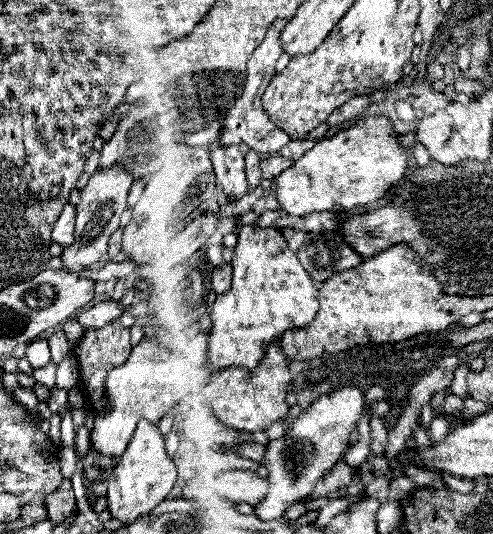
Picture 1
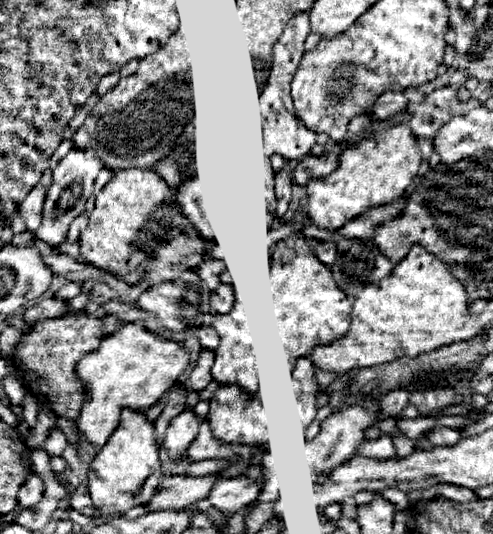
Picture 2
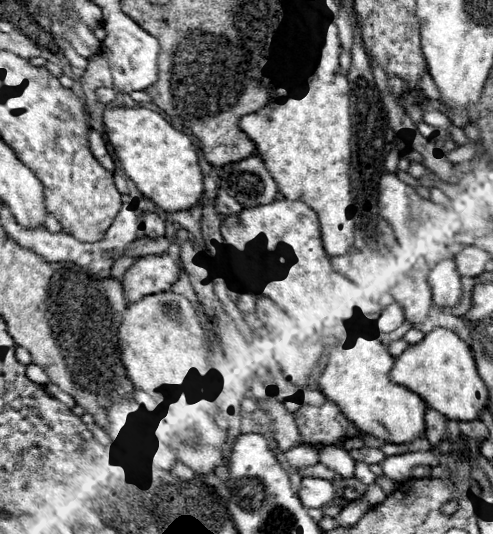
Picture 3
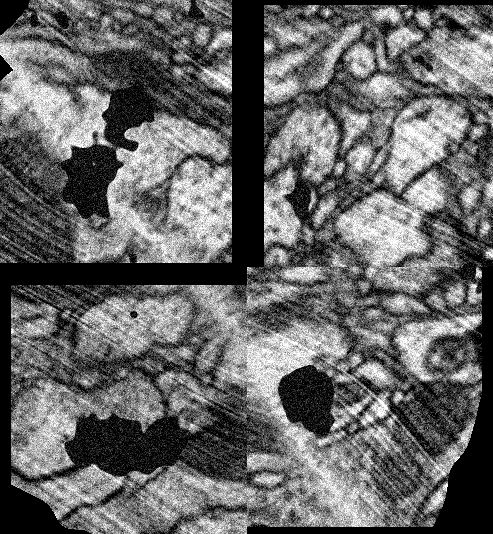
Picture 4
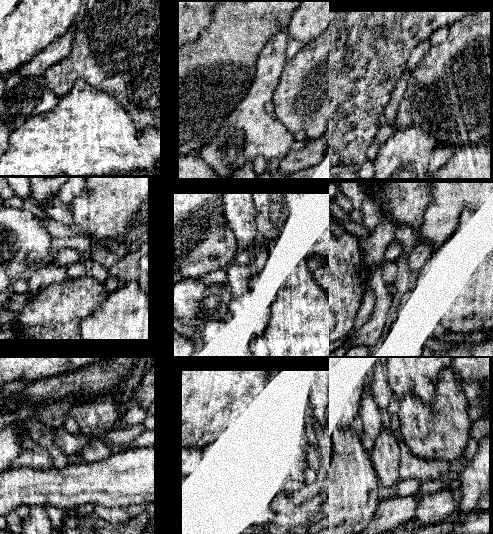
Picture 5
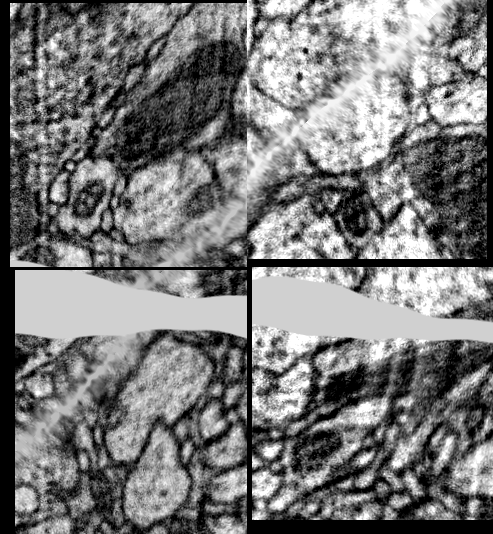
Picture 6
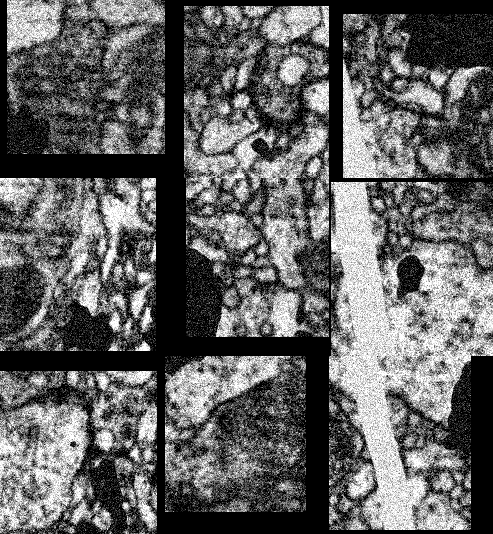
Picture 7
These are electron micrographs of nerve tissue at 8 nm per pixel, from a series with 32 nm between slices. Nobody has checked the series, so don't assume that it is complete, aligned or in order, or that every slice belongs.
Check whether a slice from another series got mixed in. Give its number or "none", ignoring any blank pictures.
7

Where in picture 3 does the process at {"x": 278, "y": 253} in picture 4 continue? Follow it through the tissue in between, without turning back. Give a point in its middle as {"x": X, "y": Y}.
{"x": 270, "y": 313}

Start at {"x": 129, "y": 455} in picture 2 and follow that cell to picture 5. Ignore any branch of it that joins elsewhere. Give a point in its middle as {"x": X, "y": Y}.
{"x": 481, "y": 292}

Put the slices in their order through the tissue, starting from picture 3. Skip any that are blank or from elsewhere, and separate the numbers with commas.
3, 6, 1, 4, 2, 5

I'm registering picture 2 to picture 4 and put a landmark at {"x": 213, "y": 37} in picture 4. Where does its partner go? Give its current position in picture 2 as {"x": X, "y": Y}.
{"x": 392, "y": 447}

